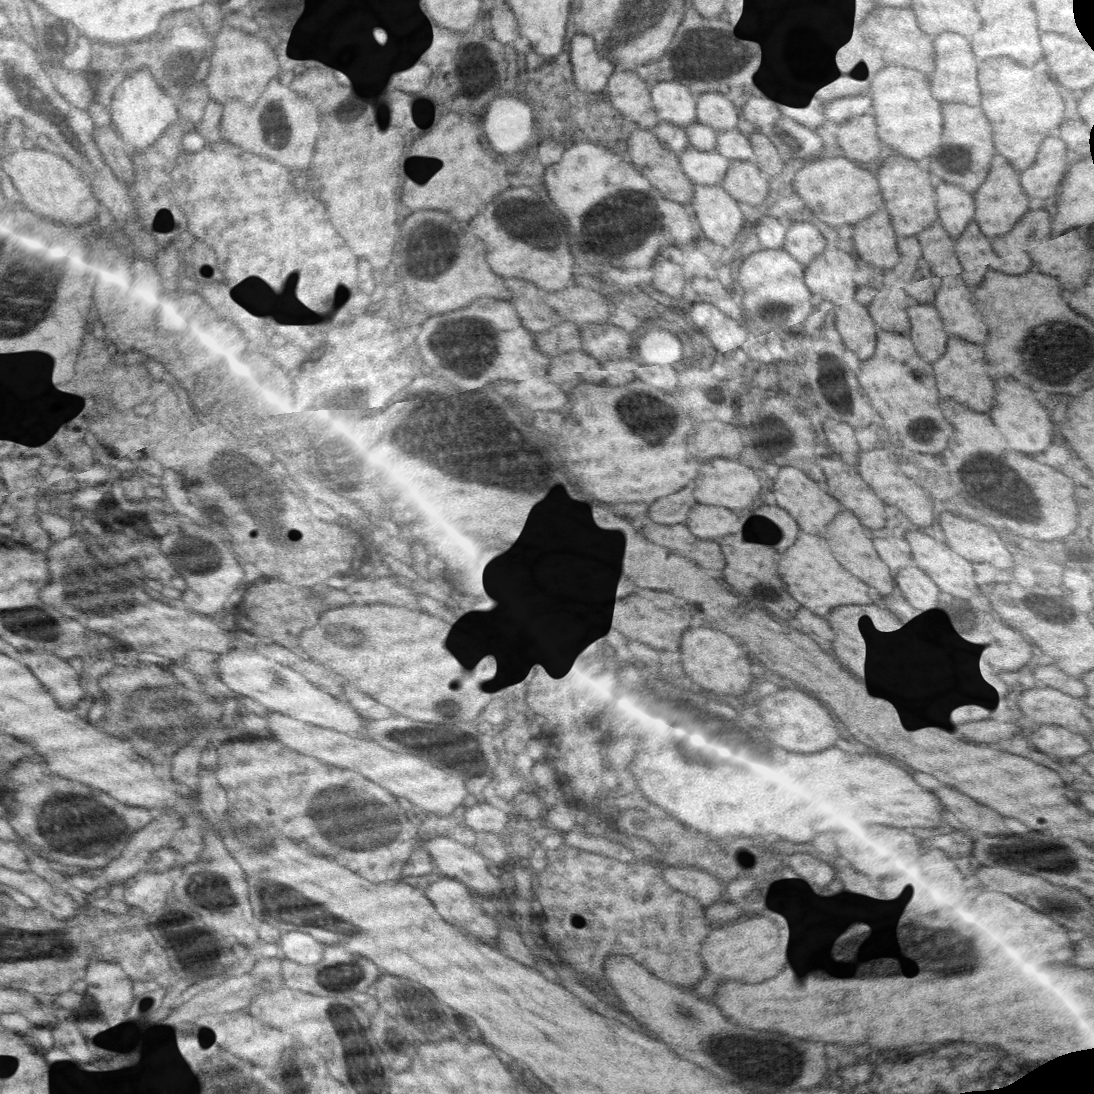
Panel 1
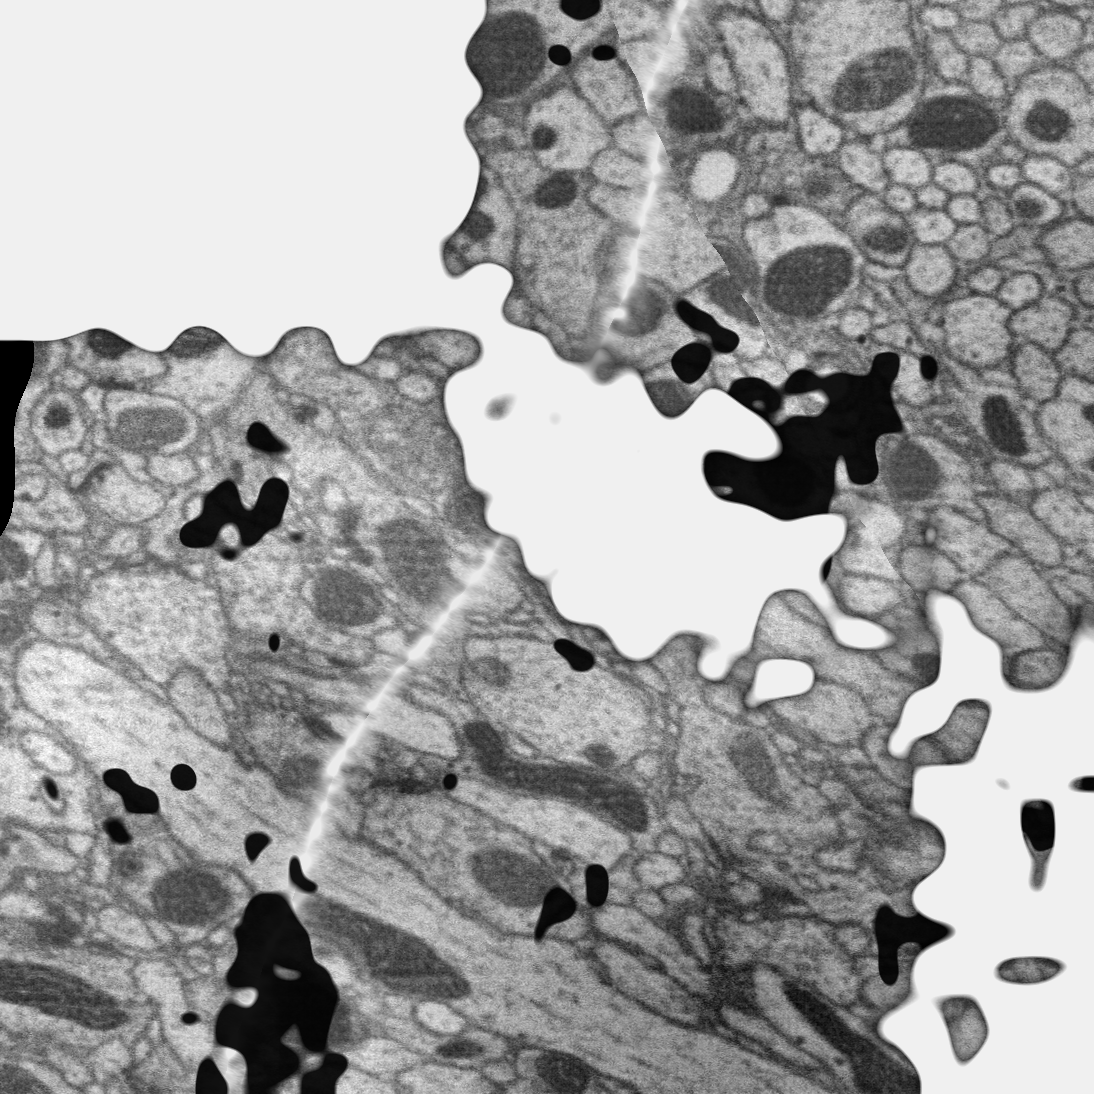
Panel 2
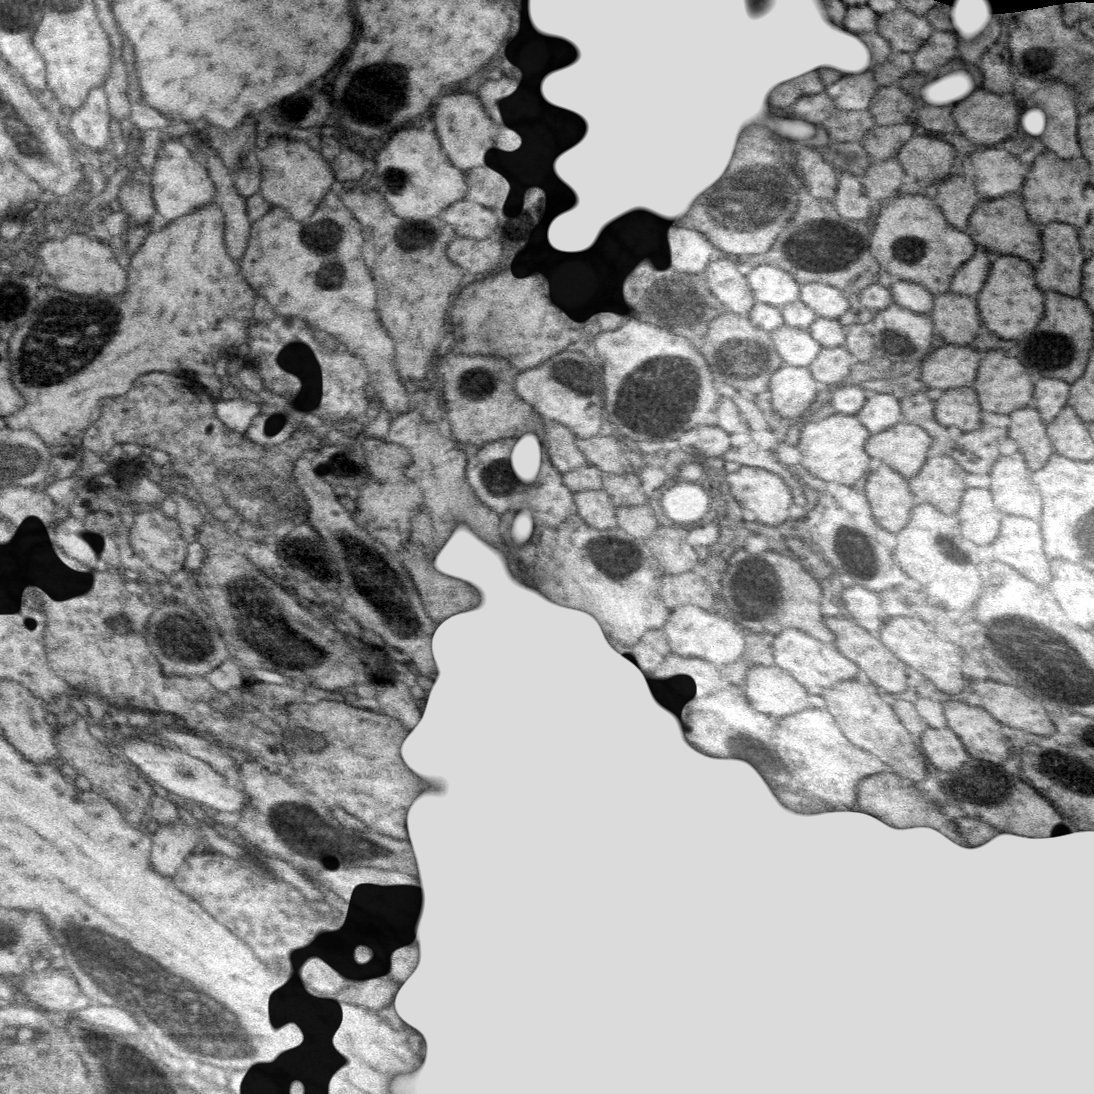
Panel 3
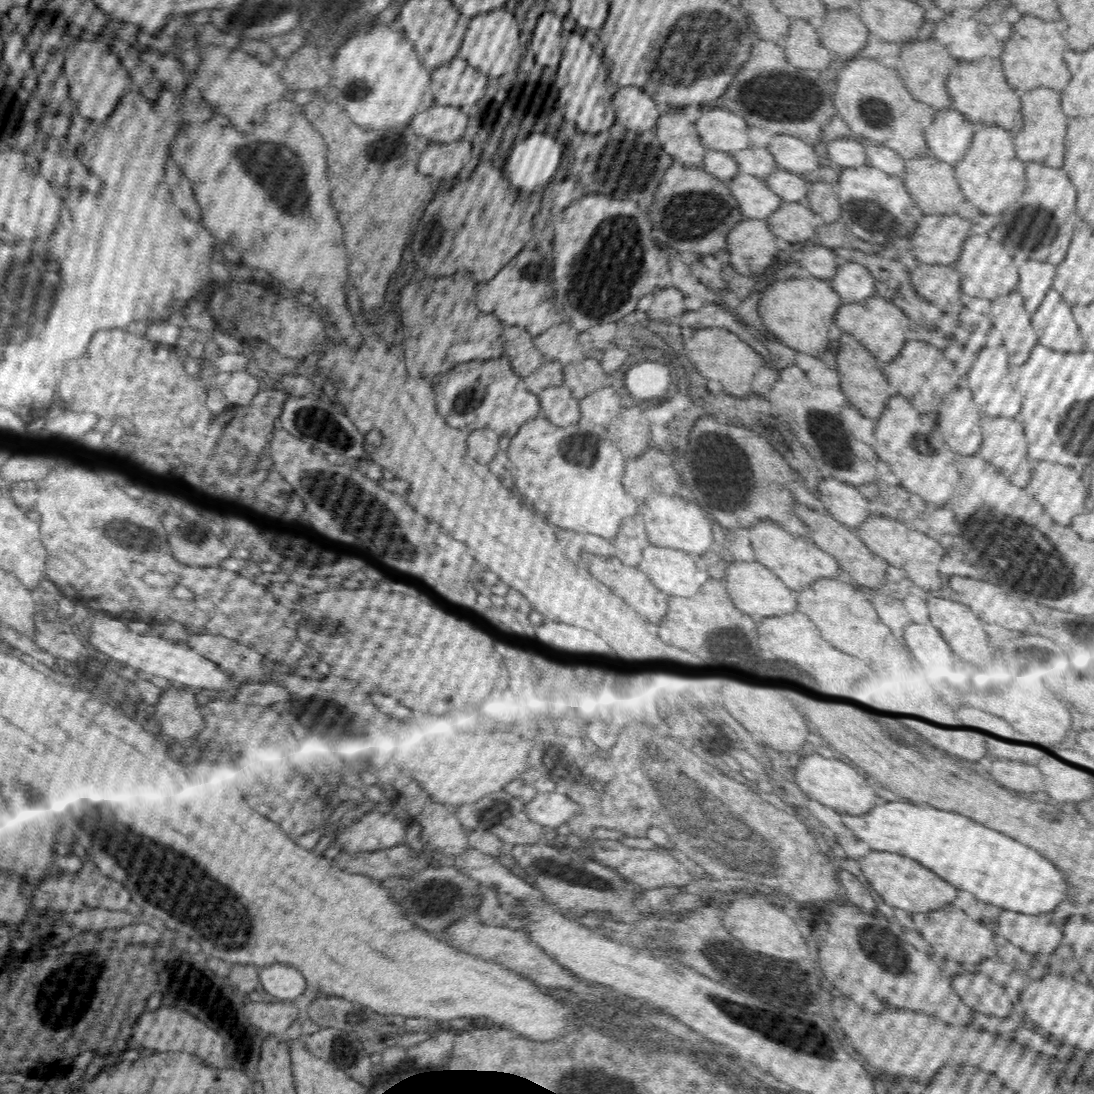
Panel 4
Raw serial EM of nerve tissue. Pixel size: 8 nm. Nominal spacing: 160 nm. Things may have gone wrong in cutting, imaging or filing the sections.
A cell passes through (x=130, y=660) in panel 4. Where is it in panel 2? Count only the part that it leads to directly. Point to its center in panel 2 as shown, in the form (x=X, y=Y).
(x=412, y=727)

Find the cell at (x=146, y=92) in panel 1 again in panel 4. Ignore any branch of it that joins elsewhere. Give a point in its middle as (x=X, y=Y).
(x=98, y=82)

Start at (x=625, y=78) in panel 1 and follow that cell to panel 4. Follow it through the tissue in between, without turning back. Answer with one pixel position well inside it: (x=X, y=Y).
(x=677, y=136)

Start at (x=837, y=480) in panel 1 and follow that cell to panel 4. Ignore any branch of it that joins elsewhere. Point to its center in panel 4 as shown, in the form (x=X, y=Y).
(x=867, y=569)

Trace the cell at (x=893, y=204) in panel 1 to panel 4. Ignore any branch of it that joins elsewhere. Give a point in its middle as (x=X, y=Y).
(x=987, y=271)

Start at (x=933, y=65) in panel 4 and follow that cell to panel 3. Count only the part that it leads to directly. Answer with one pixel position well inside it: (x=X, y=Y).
(x=958, y=196)

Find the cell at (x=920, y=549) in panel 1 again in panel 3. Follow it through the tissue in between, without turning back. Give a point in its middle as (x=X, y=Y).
(x=981, y=733)

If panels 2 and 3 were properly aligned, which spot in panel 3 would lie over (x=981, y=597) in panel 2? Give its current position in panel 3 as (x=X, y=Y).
(x=822, y=723)

